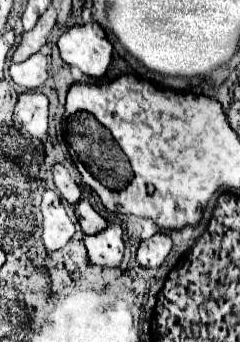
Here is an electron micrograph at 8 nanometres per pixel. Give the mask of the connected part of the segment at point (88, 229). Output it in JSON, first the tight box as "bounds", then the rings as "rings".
{"bounds":[75,199,107,235],"rings":[[[83,199],[77,209],[75,209],[75,215],[79,219],[79,225],[81,225],[81,231],[85,235],[97,235],[97,231],[103,231],[107,227],[107,221],[105,217],[101,217],[91,205],[87,199]]]}

